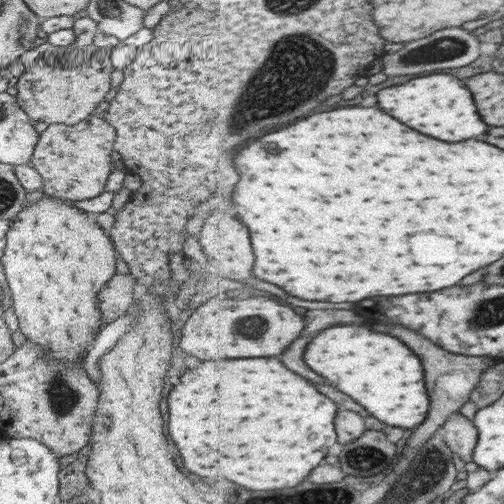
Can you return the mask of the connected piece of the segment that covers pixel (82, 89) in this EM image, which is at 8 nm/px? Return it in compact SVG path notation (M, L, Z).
M103 49L93 52L87 62L68 68L51 67L39 58L33 65L23 68L21 76L13 82L17 106L31 120L45 124L73 125L93 114L93 108L103 102L110 91L111 71L108 51Z

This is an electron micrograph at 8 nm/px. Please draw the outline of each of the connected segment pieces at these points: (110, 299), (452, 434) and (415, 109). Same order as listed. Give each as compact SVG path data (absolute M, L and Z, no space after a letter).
M129 272L115 273L110 280L107 280L96 296L102 320L111 322L125 315L134 302L136 290L138 290L138 280Z
M462 414L451 416L443 426L446 442L454 454L464 462L473 461L473 452L478 444L478 429L474 420L468 420Z
M431 74L401 86L385 88L379 92L379 106L393 118L399 118L403 124L445 142L461 142L487 132L487 124L475 106L471 90L461 86L461 80L451 74Z

